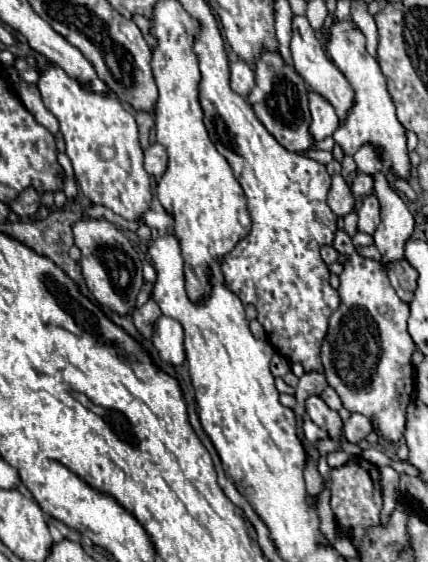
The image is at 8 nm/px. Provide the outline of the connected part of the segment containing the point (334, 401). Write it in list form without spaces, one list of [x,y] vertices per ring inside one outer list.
[[[326,387],[324,391],[322,391],[322,395],[320,395],[324,401],[326,401],[326,405],[330,405],[330,409],[334,409],[334,411],[338,411],[340,407],[342,407],[342,403],[340,403],[340,397],[334,393],[334,389],[332,387]]]

